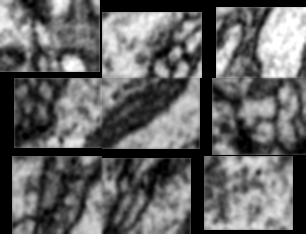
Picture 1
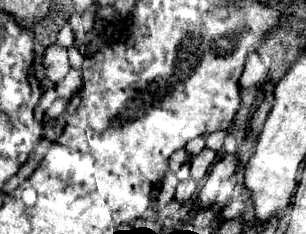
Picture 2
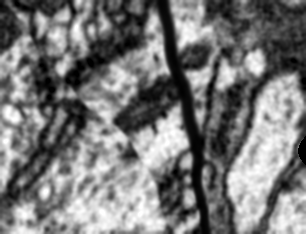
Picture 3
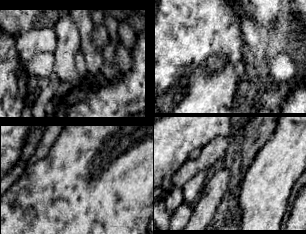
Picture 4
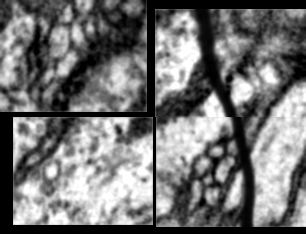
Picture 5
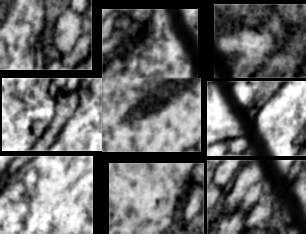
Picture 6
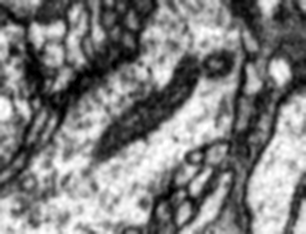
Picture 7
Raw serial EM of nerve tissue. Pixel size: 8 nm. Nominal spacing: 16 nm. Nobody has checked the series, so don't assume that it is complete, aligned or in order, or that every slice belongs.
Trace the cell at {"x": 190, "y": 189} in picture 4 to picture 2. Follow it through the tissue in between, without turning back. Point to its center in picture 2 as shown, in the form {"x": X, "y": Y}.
{"x": 202, "y": 164}

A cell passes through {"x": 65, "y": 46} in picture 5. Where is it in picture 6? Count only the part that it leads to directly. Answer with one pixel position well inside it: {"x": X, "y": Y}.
{"x": 67, "y": 31}

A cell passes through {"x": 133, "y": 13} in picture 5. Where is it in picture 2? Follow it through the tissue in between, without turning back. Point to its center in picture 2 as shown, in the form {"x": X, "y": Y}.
{"x": 127, "y": 0}

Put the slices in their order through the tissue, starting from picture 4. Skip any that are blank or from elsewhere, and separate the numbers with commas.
4, 1, 7, 3, 5, 2, 6

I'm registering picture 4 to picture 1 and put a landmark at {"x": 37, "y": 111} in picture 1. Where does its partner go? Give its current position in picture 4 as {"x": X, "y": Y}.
{"x": 116, "y": 54}

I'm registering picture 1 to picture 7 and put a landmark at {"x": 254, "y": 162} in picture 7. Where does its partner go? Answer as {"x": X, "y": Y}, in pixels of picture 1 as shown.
{"x": 265, "y": 12}

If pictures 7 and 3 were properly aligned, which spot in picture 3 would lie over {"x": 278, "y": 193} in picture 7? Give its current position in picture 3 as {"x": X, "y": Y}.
{"x": 256, "y": 188}

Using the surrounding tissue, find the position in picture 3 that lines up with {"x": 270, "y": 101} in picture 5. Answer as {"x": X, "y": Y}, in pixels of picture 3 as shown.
{"x": 253, "y": 86}

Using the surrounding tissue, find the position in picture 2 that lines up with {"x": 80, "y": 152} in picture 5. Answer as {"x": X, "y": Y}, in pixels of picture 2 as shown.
{"x": 57, "y": 179}

